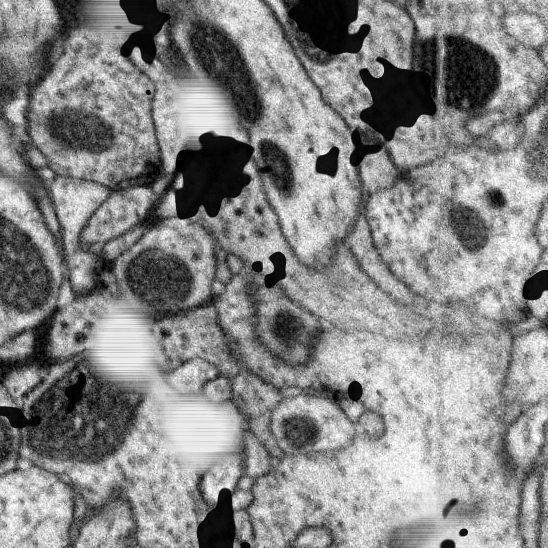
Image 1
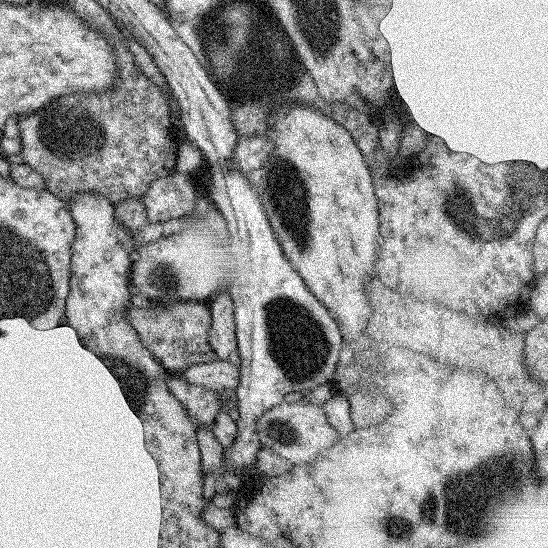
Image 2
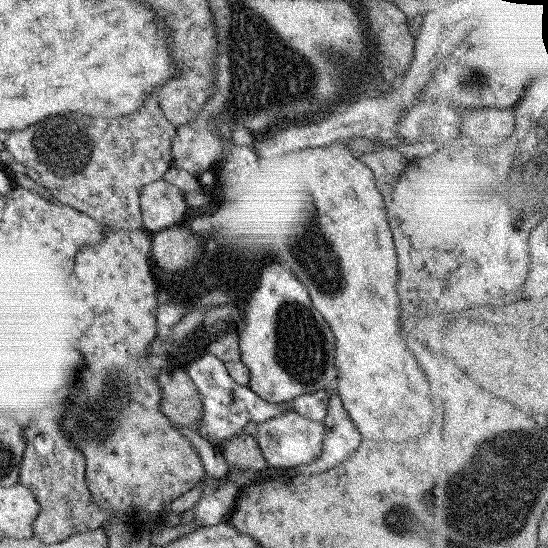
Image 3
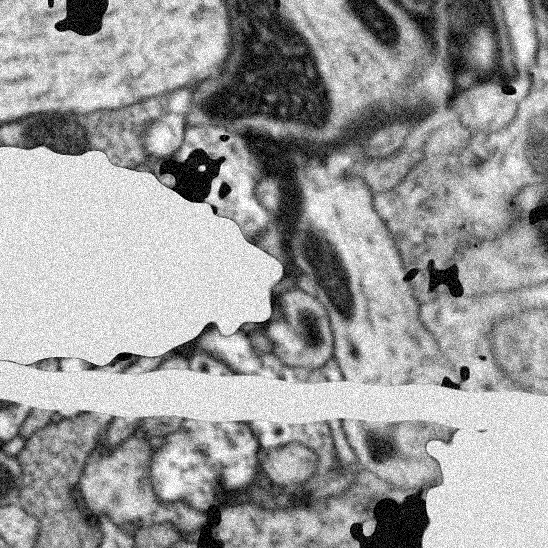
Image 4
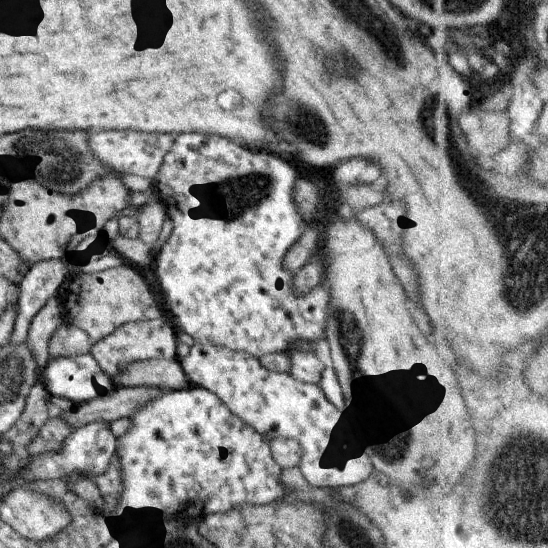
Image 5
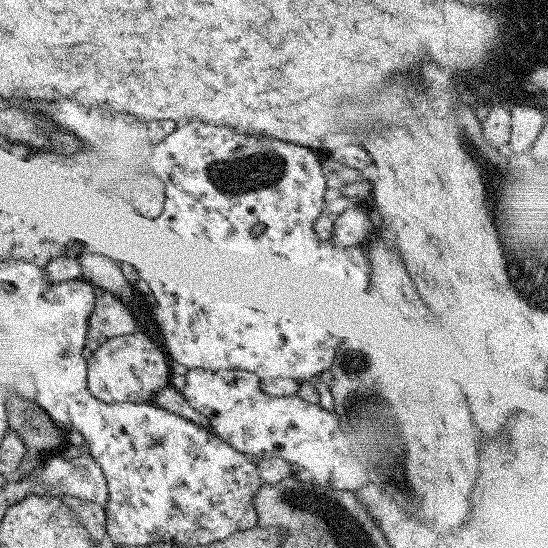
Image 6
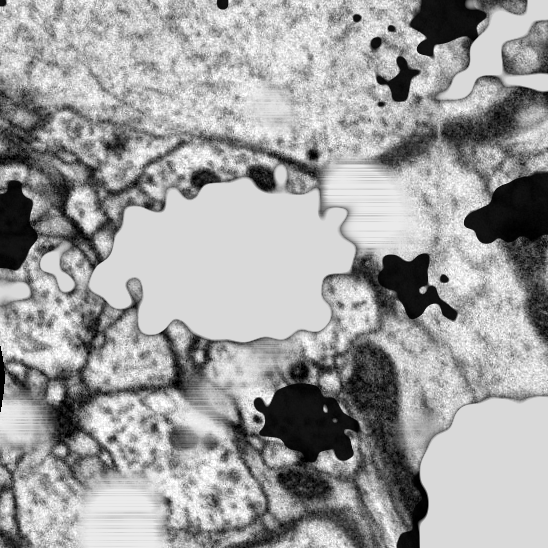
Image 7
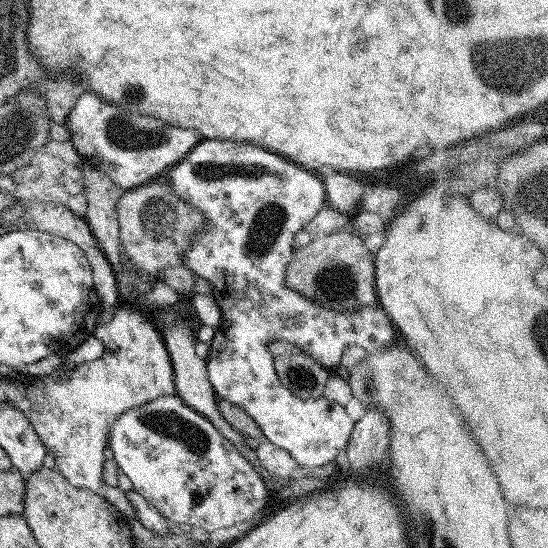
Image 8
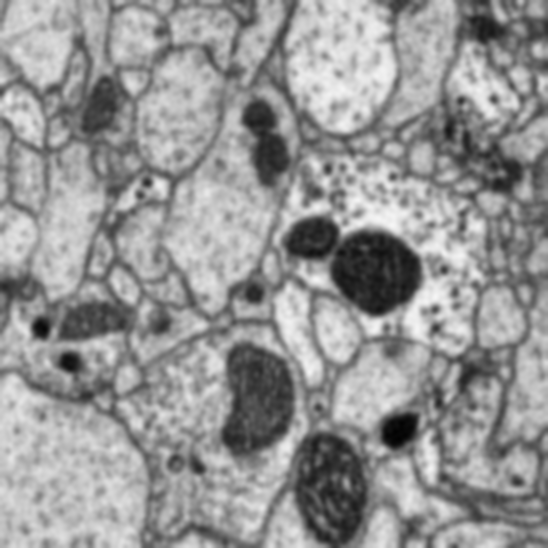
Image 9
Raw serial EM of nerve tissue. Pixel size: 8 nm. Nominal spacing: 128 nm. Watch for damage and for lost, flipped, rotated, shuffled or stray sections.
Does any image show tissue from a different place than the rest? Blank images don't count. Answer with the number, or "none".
9

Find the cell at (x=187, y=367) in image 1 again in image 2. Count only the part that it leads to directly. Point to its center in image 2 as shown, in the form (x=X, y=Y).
(x=216, y=376)

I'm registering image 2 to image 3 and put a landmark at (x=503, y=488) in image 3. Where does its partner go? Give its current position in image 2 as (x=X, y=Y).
(x=503, y=488)

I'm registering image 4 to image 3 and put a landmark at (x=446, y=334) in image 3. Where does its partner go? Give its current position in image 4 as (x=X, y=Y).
(x=448, y=320)

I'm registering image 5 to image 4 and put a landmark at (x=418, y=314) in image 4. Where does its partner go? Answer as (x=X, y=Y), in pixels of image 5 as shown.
(x=417, y=327)

